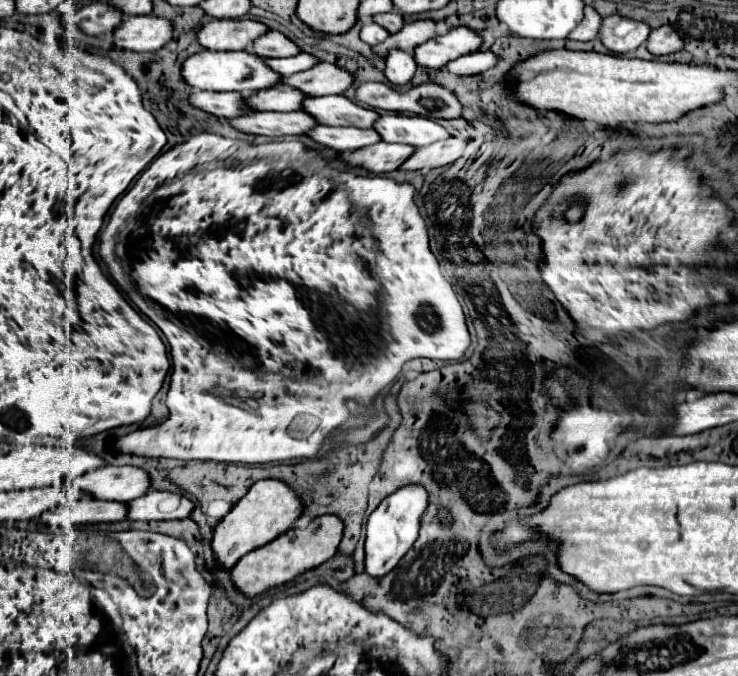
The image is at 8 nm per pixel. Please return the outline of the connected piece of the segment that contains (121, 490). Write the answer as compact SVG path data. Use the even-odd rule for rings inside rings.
M104 466L90 470L74 484L98 500L118 502L136 500L152 488L150 474L138 466Z

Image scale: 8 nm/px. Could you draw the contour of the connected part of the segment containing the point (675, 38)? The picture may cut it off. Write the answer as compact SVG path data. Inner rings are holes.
M660 26L656 30L652 30L650 38L648 38L648 50L654 56L662 56L662 54L672 54L684 48L684 38L672 28L672 26Z

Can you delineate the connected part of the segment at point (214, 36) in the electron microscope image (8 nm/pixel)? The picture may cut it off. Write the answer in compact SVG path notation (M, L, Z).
M210 20L198 30L198 40L208 50L248 50L270 28L258 20Z

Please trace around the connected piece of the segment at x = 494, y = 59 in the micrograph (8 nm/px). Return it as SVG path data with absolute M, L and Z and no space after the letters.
M486 50L486 52L476 52L476 54L466 54L466 56L460 56L452 62L448 62L444 68L448 72L454 72L454 74L480 74L480 72L486 72L490 68L494 68L498 64L500 56L496 56L492 50Z

